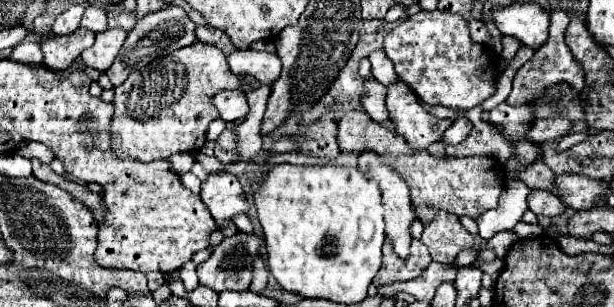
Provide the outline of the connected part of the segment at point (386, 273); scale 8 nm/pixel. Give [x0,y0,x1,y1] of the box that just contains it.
[373,240,431,286]

